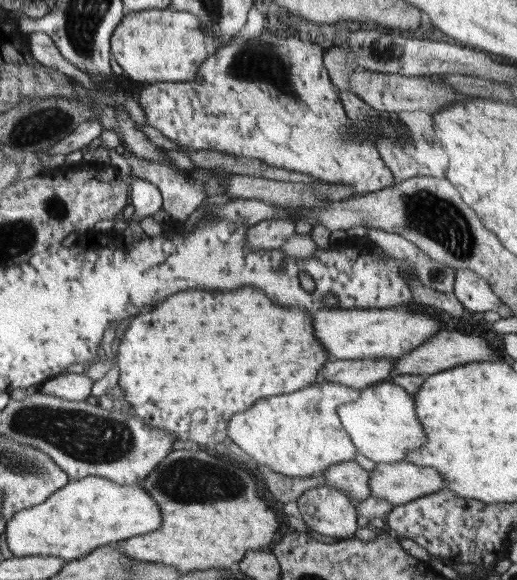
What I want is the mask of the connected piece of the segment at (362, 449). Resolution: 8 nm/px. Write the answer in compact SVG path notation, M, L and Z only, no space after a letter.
M378 382L376 386L366 386L360 390L360 398L338 408L340 422L348 432L356 454L372 460L374 464L394 464L404 462L408 452L418 450L426 444L426 432L416 416L414 398L392 382Z

